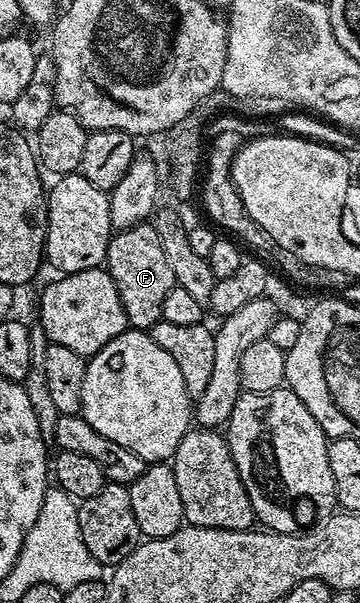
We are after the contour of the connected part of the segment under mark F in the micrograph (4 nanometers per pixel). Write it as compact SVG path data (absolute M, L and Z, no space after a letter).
M143 223L117 230L108 243L104 268L110 274L112 283L116 283L129 328L149 331L162 320L164 299L175 283L172 266L164 255L164 247L160 247L160 235L153 224Z

